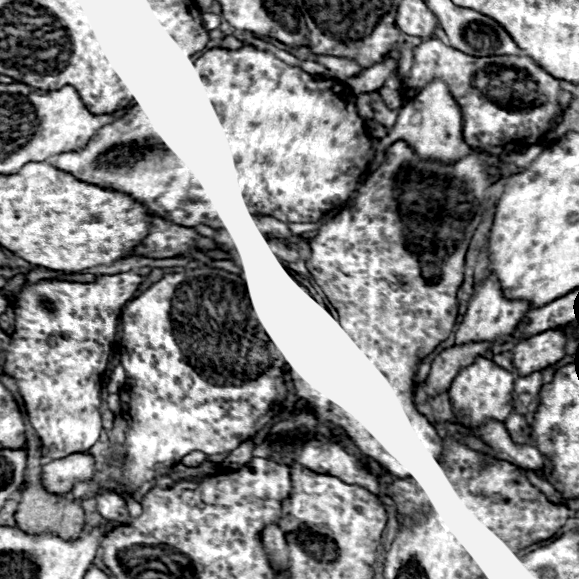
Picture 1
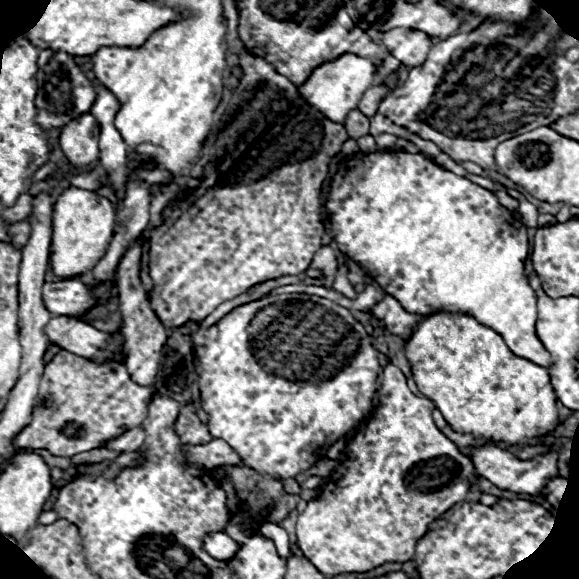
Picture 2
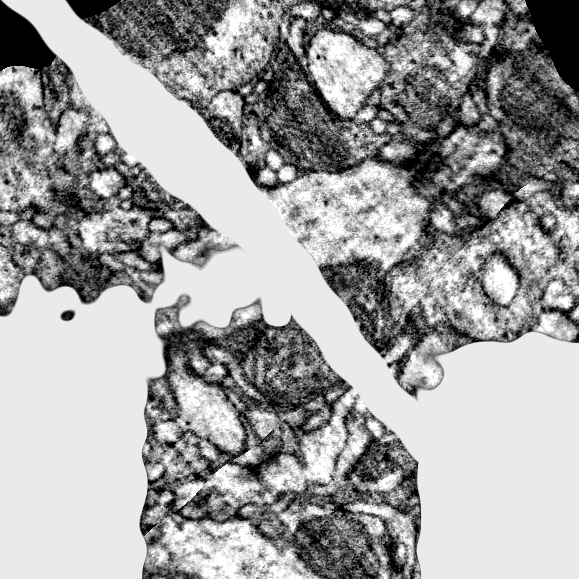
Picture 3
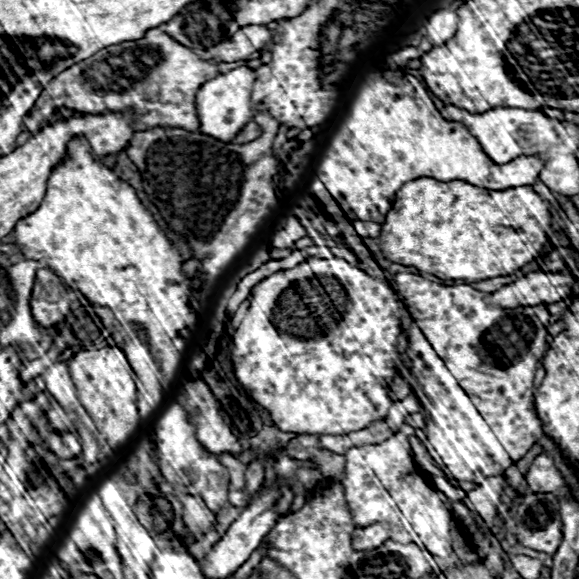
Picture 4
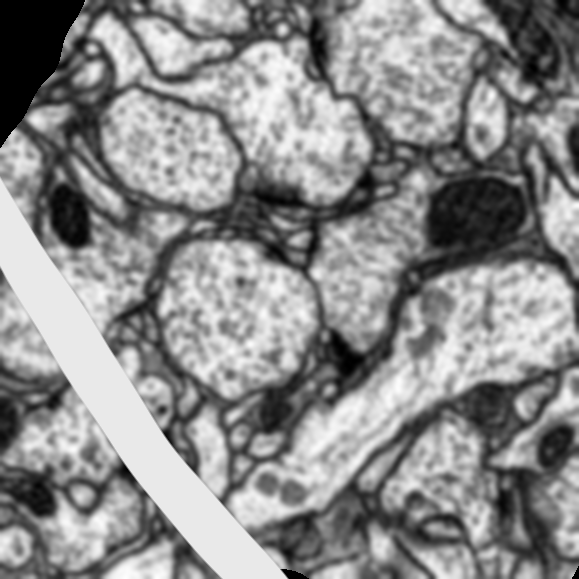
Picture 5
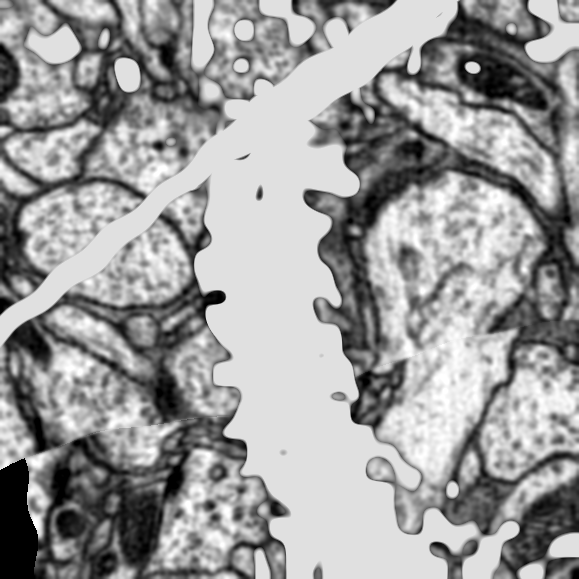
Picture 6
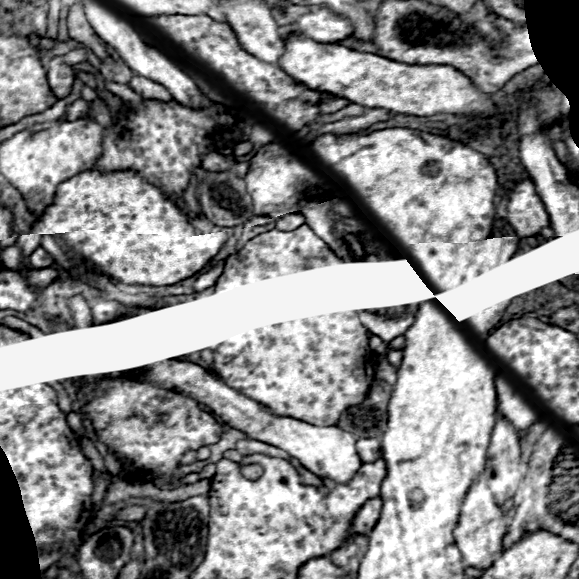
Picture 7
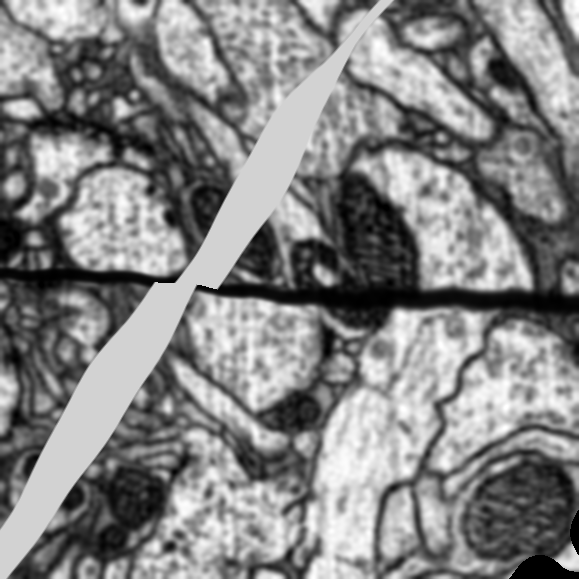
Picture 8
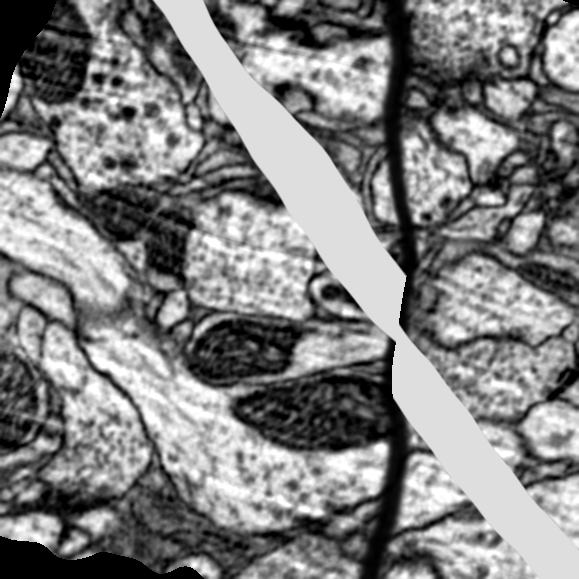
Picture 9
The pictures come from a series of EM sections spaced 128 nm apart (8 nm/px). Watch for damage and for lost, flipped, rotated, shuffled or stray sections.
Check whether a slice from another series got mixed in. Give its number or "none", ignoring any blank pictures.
3

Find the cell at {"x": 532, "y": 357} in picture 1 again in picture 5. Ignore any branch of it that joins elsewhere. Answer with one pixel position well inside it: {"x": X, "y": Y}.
{"x": 529, "y": 400}

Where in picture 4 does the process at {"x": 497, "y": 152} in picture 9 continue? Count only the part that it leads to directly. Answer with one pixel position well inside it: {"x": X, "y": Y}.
{"x": 502, "y": 133}

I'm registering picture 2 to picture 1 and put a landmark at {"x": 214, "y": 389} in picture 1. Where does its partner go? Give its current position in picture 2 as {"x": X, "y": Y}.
{"x": 258, "y": 378}

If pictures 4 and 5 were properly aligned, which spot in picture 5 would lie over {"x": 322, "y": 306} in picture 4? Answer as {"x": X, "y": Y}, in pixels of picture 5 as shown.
{"x": 240, "y": 284}

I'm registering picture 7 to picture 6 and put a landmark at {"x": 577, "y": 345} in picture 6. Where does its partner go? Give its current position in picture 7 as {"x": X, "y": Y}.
{"x": 557, "y": 312}

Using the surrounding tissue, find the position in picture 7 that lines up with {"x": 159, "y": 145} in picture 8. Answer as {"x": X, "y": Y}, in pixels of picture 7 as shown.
{"x": 154, "y": 136}

